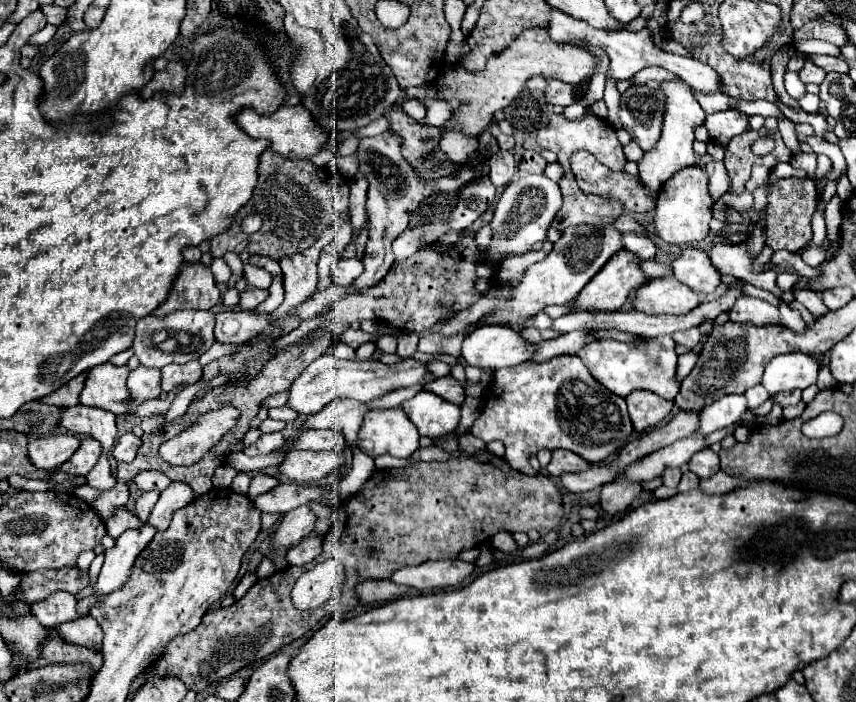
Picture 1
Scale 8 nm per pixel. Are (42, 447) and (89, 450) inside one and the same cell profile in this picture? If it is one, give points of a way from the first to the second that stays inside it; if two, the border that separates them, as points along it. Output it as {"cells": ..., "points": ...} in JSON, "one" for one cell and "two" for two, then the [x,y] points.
{"cells":"two","points":[[59,469],[61,464],[64,464],[75,454],[77,448],[81,445],[82,438]]}

